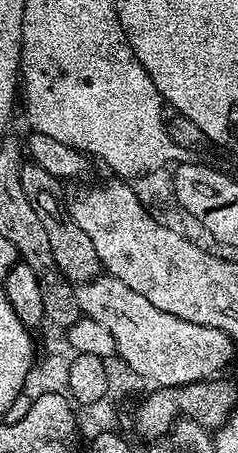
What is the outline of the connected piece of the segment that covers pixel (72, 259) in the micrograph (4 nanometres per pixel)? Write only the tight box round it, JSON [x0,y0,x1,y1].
[21,162,104,286]

